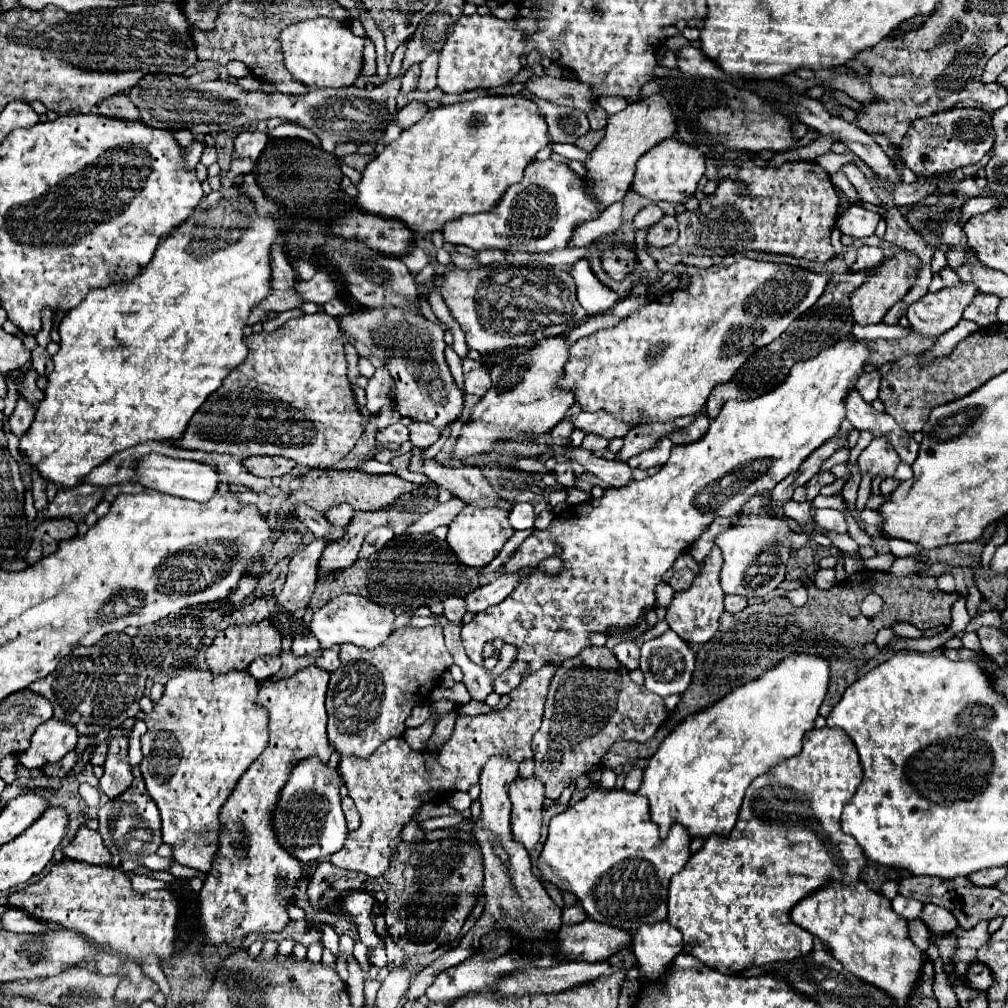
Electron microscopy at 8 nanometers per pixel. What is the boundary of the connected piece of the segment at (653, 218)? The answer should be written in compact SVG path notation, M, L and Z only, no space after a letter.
M647 205L647 207L643 207L643 209L635 215L635 227L637 227L637 229L651 227L651 225L655 225L661 217L663 217L663 209L661 209L659 205Z

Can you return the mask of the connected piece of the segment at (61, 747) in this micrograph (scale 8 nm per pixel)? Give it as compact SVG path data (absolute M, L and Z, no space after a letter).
M49 719L37 727L29 749L19 755L19 761L27 769L41 767L43 761L57 761L77 745L77 739L79 733L75 725L61 719Z

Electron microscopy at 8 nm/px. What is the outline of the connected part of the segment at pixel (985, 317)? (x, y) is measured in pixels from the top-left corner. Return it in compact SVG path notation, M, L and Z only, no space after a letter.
M977 293L977 297L973 297L971 305L965 309L963 319L971 319L975 323L979 323L981 327L991 325L997 321L997 307L999 307L999 297L991 295L991 293Z

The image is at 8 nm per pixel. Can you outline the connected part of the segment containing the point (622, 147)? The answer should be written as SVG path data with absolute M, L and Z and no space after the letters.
M661 93L633 101L627 105L627 109L611 115L607 119L607 133L605 133L603 141L597 145L597 149L591 151L591 157L585 163L585 167L587 167L585 181L589 181L591 193L599 201L603 201L601 209L607 209L611 203L621 201L625 197L627 189L631 187L637 161L653 145L657 145L659 141L663 141L667 137L673 137L675 133L677 133L677 119L675 119L673 109L669 107L667 99Z

